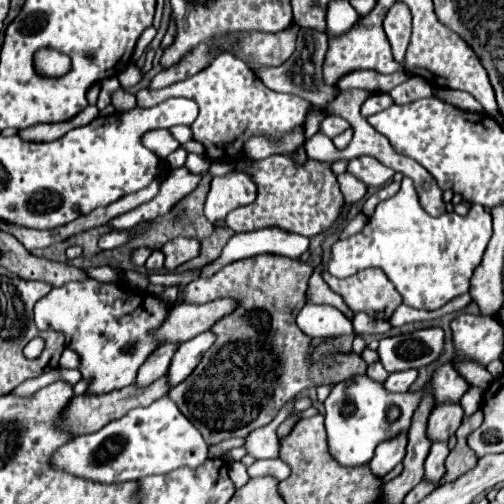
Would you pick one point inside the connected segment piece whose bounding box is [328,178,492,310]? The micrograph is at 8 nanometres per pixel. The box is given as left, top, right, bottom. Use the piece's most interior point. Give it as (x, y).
(430, 260)

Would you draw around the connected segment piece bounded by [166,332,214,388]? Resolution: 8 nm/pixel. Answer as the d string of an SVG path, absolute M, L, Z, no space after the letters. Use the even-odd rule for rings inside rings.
M202 332L196 338L182 342L172 358L172 364L168 368L166 378L170 380L170 388L174 388L178 382L182 382L186 376L190 376L192 368L198 366L202 354L210 348L210 344L214 342L214 334L212 332Z

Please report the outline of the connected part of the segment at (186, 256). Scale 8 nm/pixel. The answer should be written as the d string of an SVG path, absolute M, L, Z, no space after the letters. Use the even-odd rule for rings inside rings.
M174 238L174 240L170 240L162 246L162 252L166 256L164 268L174 270L180 264L196 258L198 252L200 252L200 244L194 238Z

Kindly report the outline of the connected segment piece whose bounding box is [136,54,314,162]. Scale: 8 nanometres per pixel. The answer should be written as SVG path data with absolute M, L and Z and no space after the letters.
M220 54L208 68L188 80L176 82L162 90L144 88L136 94L140 108L152 108L172 96L184 96L198 104L200 116L190 126L192 138L204 146L204 156L210 162L238 162L244 152L244 144L252 136L264 136L280 142L282 136L290 134L294 128L304 128L306 118L314 108L312 102L300 96L280 94L266 88L252 74L248 64L232 54Z

